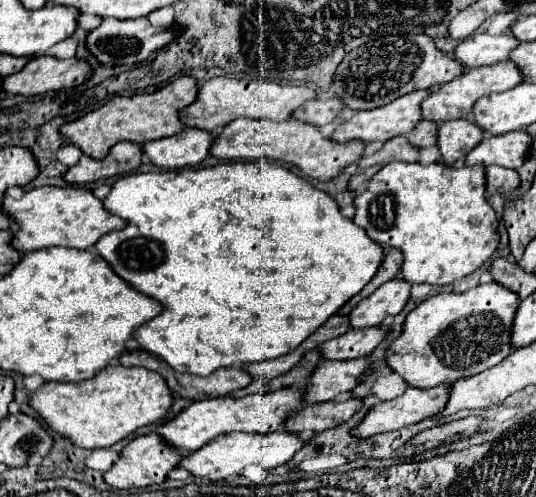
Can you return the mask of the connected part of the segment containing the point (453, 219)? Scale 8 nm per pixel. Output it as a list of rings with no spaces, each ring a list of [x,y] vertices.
[[[393,161],[385,165],[379,173],[375,173],[369,181],[369,189],[357,195],[355,207],[357,213],[353,221],[367,231],[367,235],[381,243],[399,247],[405,255],[403,261],[403,279],[409,283],[435,283],[435,285],[449,285],[473,271],[477,271],[485,261],[491,259],[499,245],[499,231],[497,231],[497,213],[485,199],[487,179],[485,167],[451,167],[443,163],[403,163]]]

